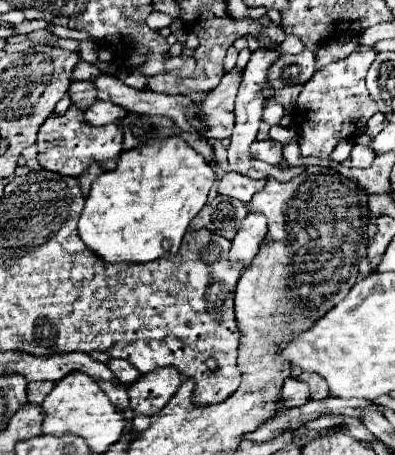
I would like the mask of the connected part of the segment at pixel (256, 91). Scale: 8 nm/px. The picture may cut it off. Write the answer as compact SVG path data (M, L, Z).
M259 49L251 55L249 63L247 63L247 69L243 71L243 81L241 81L241 87L239 87L239 93L237 93L237 101L235 101L235 127L233 127L233 135L231 135L231 143L229 143L229 165L233 171L241 171L241 173L247 173L251 179L277 179L277 181L291 181L293 177L301 175L305 171L305 167L287 167L287 169L281 169L281 167L273 167L269 163L247 163L251 161L251 153L249 153L249 147L251 143L255 141L255 135L259 131L259 123L261 123L261 113L263 113L263 107L265 107L265 97L263 97L263 87L267 85L267 69L271 67L271 63L279 57L279 53L273 53L269 49Z

